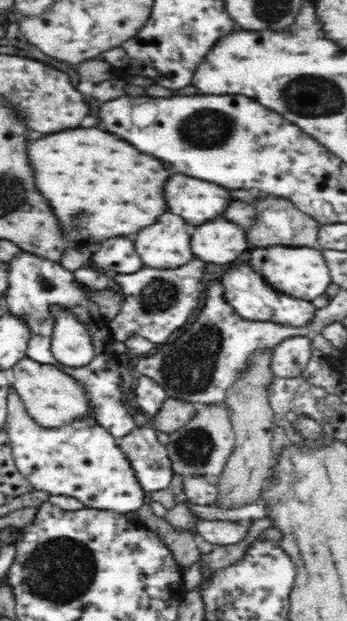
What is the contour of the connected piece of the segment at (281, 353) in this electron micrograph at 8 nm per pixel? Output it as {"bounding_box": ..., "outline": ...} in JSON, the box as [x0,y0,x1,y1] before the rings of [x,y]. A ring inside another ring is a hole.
{"bounding_box":[274,334,313,379],"outline":[[[296,334],[284,338],[275,347],[274,369],[276,376],[291,379],[300,377],[313,357],[312,334]]]}

